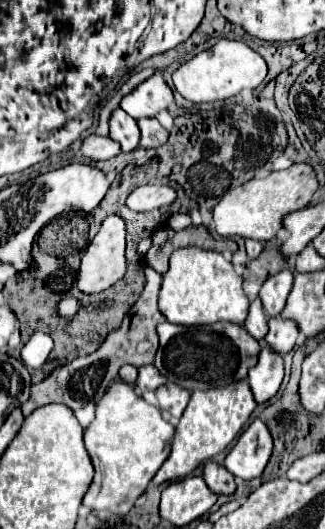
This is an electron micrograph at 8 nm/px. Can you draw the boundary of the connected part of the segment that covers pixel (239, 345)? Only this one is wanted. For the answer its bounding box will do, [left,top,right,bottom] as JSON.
[155,323,259,391]

